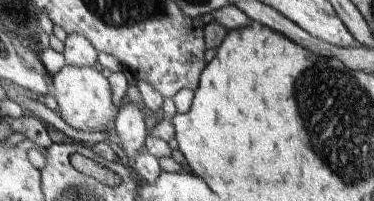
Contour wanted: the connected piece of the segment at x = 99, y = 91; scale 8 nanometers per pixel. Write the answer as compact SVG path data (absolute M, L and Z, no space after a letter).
M66 65L52 79L60 117L74 129L91 133L102 132L103 128L117 117L117 108L111 102L109 82L95 68L75 68Z

